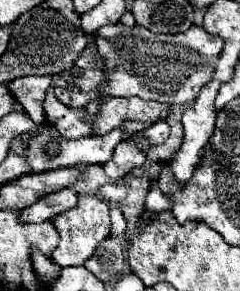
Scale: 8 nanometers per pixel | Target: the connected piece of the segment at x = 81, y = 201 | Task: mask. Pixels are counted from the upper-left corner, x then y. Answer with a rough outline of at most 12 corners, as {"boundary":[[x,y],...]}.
{"boundary":[[78,193],[78,205],[52,217],[60,233],[50,255],[78,267],[110,235],[108,203]]}

